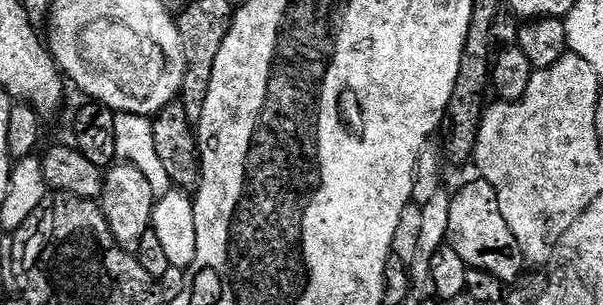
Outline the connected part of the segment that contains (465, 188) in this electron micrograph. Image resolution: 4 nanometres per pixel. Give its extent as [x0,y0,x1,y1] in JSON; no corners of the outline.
[446,180,525,283]

